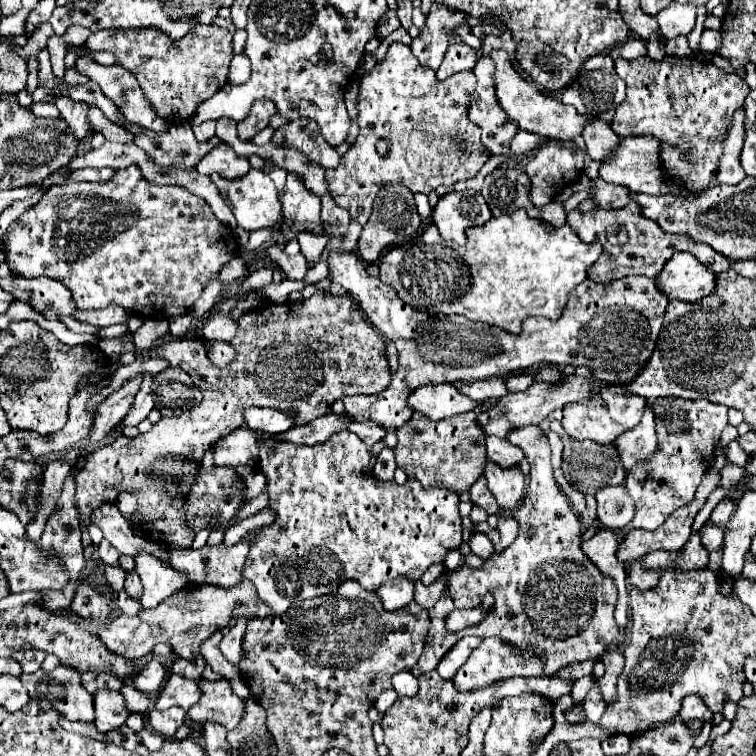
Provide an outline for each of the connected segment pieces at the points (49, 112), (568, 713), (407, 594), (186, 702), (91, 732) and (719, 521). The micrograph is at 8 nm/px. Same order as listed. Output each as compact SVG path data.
M32 103L30 105L30 111L36 115L36 117L48 117L48 119L56 119L60 117L60 111L56 109L54 103Z
M574 705L574 707L566 709L566 711L564 711L564 717L566 717L566 721L572 723L572 725L582 725L582 723L586 723L586 713L584 713L584 707L582 707L582 705Z
M400 577L396 581L384 581L380 589L376 589L376 593L386 611L396 611L406 607L414 599L414 583L406 577Z
M170 675L166 685L160 689L160 697L156 699L156 709L170 709L170 707L182 707L188 711L196 701L200 701L202 691L198 681L184 679L180 675Z
M62 715L62 728L73 731L75 733L81 734L86 737L96 738L99 736L99 738L102 738L102 734L99 733L92 723L82 723L79 721L68 721L64 715Z
M722 499L722 501L714 507L710 521L712 521L714 525L718 525L718 527L724 527L724 525L730 521L730 517L732 517L734 507L736 507L736 503L734 503L732 499Z

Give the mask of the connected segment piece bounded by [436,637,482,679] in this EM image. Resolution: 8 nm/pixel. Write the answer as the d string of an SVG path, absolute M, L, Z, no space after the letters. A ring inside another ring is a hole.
M462 637L462 639L458 641L458 645L452 647L452 649L442 657L440 665L436 667L438 675L440 675L442 679L452 679L452 677L456 675L456 671L466 663L466 659L470 657L470 653L480 645L480 641L482 641L482 639L478 639L478 637Z

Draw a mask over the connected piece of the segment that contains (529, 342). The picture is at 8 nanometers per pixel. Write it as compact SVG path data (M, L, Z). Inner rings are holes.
M220 119L218 121L218 133L216 133L222 141L226 141L228 145L232 145L236 149L238 155L260 155L264 161L270 161L274 167L280 167L284 171L294 171L298 173L306 188L309 188L312 193L318 195L321 200L321 219L326 221L326 227L330 231L330 241L328 241L328 249L330 249L330 279L340 283L346 293L358 301L362 313L368 317L368 321L390 341L396 343L398 349L398 369L392 375L392 385L388 385L388 389L384 389L384 393L378 395L378 401L370 407L370 415L372 421L380 423L386 431L396 431L400 425L404 425L410 415L412 409L408 409L408 395L412 393L412 389L420 387L420 385L440 385L440 383L470 383L470 381L482 381L488 377L504 377L510 375L514 371L524 371L532 365L586 365L600 381L604 383L628 383L632 381L644 367L644 363L648 361L648 357L654 351L654 343L658 339L660 327L662 327L662 319L664 319L664 311L668 305L668 297L658 289L656 279L648 279L648 277L624 277L618 281L612 281L608 285L600 285L592 279L582 281L572 293L568 303L562 309L560 319L550 321L544 317L528 317L522 325L522 333L512 335L506 333L502 329L490 327L486 323L474 323L462 315L432 315L428 311L420 311L414 309L412 305L406 305L404 301L400 301L398 293L384 285L380 279L368 275L368 271L364 269L364 263L354 255L354 253L338 253L336 249L342 243L342 235L348 227L348 219L350 215L348 211L334 205L328 185L324 181L324 169L318 163L308 161L300 151L292 149L292 147L282 147L282 145L274 145L274 143L266 143L266 145L256 145L252 141L240 141L236 135L236 123L228 121L228 119Z

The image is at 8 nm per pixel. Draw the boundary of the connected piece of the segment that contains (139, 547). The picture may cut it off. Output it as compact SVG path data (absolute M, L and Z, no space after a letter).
M102 505L92 513L94 523L102 529L104 537L124 555L136 557L140 551L150 553L152 557L160 559L162 563L168 563L168 547L160 545L160 543L152 543L146 541L138 535L134 535L134 531L130 529L130 521L120 515L120 511L114 505Z

